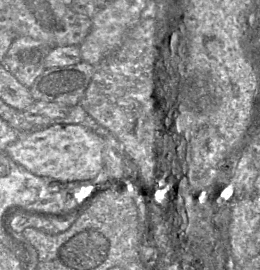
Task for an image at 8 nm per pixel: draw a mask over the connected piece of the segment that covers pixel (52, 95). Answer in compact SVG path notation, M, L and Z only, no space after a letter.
M80 61L66 67L47 68L30 92L34 101L54 102L66 107L80 104L94 73L94 66Z

